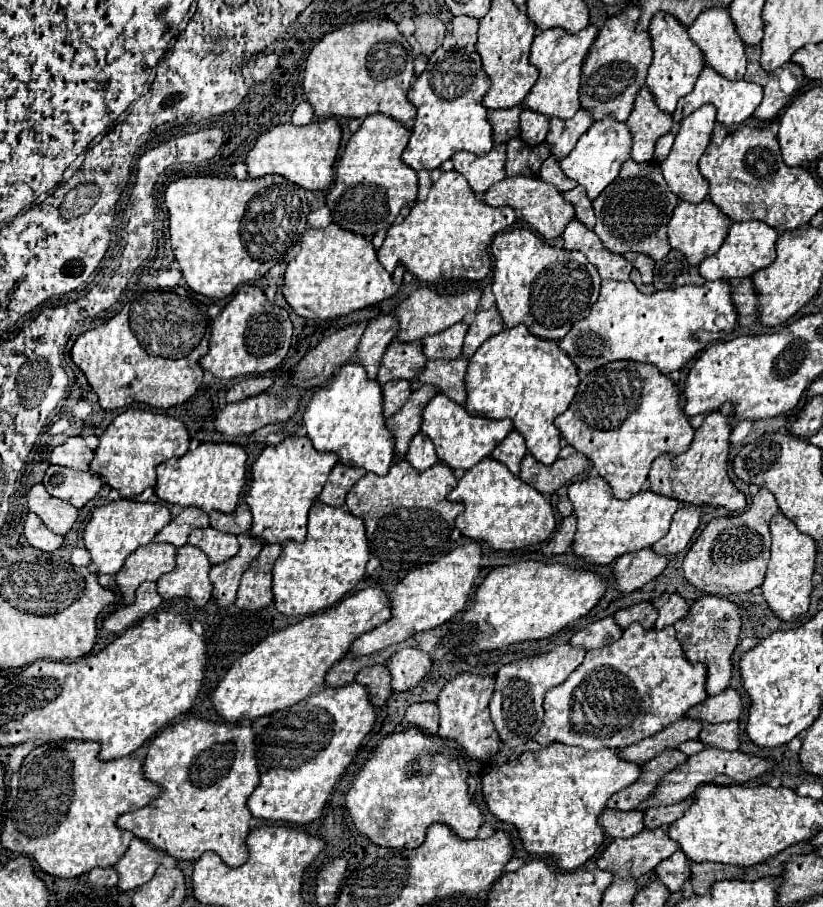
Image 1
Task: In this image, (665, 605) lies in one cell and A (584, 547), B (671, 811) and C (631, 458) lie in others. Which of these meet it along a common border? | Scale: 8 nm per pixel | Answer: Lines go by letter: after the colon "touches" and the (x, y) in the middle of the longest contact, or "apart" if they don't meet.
A: apart
B: apart
C: apart

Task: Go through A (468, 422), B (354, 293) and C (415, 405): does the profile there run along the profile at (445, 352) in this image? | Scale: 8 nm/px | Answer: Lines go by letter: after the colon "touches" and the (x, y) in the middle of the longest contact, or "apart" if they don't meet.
A: apart
B: apart
C: apart

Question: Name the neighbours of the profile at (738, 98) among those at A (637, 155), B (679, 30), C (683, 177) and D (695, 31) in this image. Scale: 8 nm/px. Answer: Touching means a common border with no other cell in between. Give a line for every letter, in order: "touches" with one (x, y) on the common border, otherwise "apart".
A: touches (674, 119)
B: touches (691, 90)
C: touches (701, 106)
D: touches (722, 73)

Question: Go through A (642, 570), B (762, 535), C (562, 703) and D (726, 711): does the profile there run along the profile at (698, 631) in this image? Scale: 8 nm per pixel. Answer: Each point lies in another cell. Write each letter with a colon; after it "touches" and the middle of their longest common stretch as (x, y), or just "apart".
A: apart
B: touches (716, 594)
C: touches (691, 660)
D: touches (719, 692)

